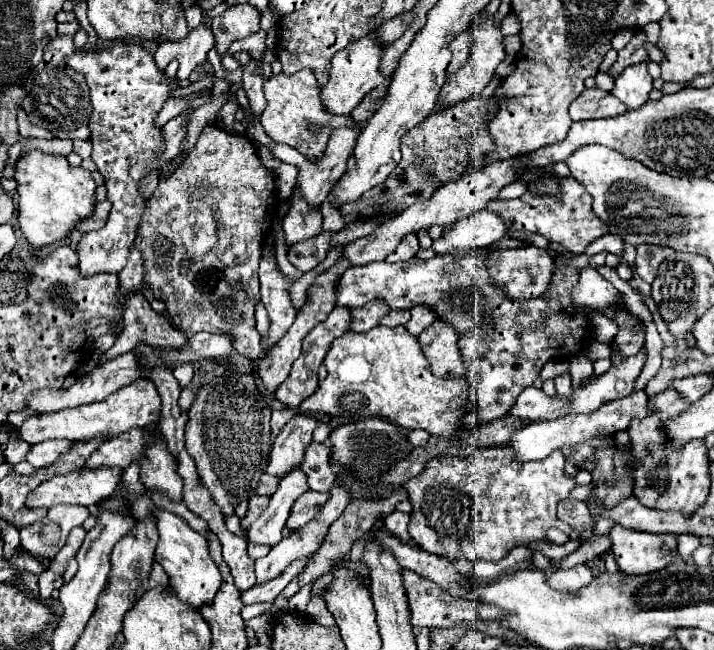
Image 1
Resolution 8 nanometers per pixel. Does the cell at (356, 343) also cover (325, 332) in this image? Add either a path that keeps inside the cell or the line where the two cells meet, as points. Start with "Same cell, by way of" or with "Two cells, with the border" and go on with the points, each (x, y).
Two cells, with the border (324, 363), (325, 356), (333, 340), (340, 338), (345, 332), (349, 331)

